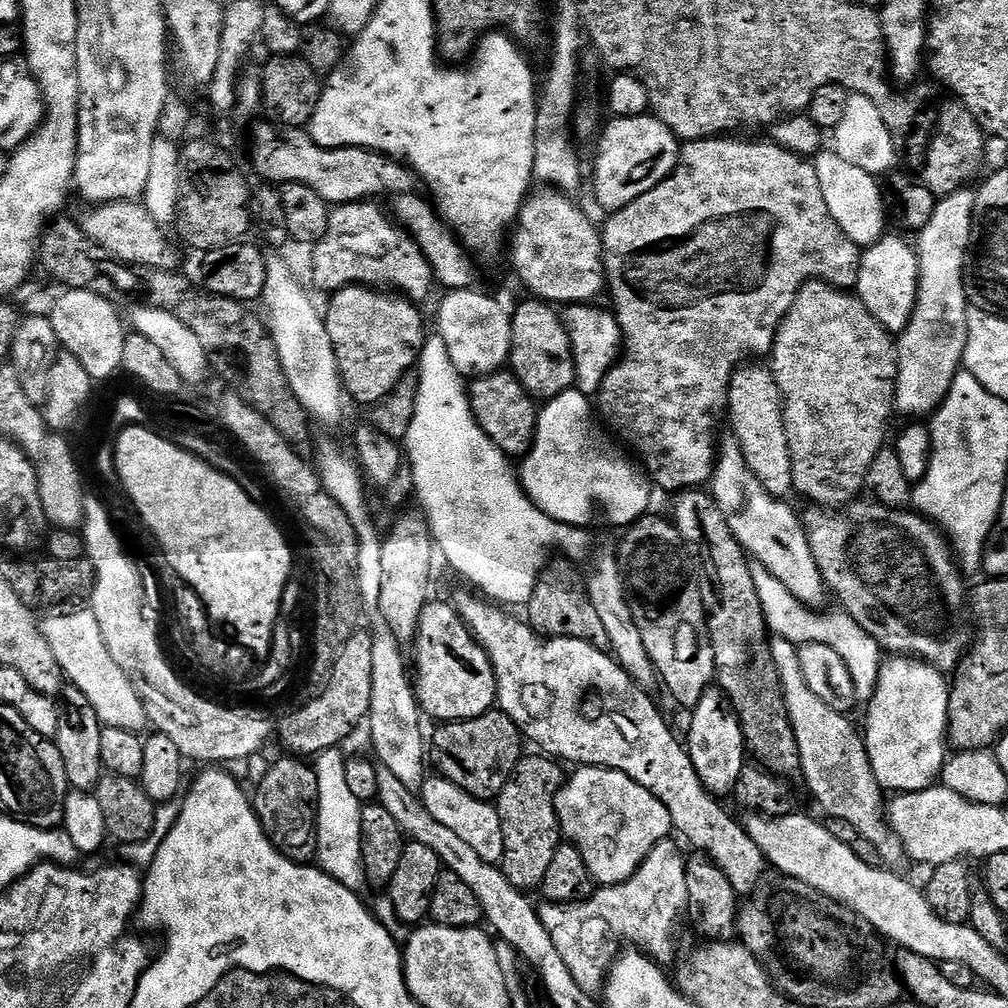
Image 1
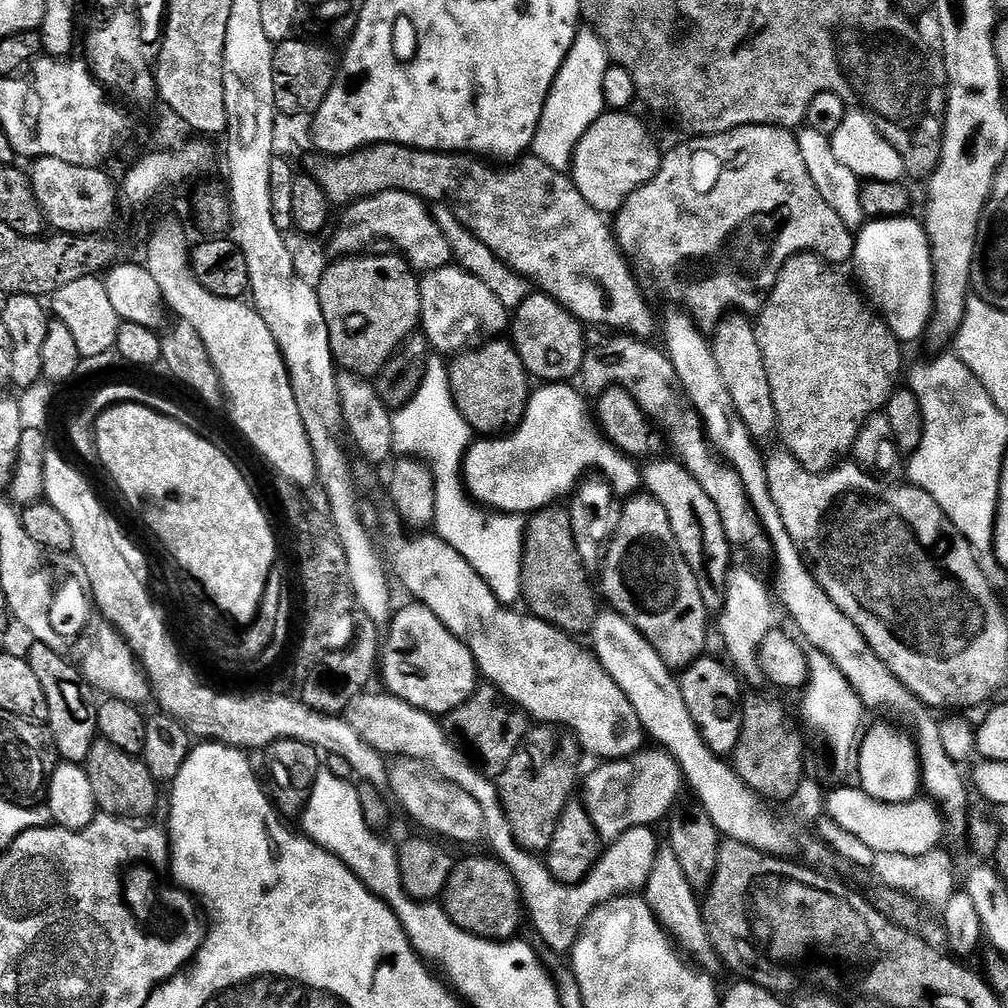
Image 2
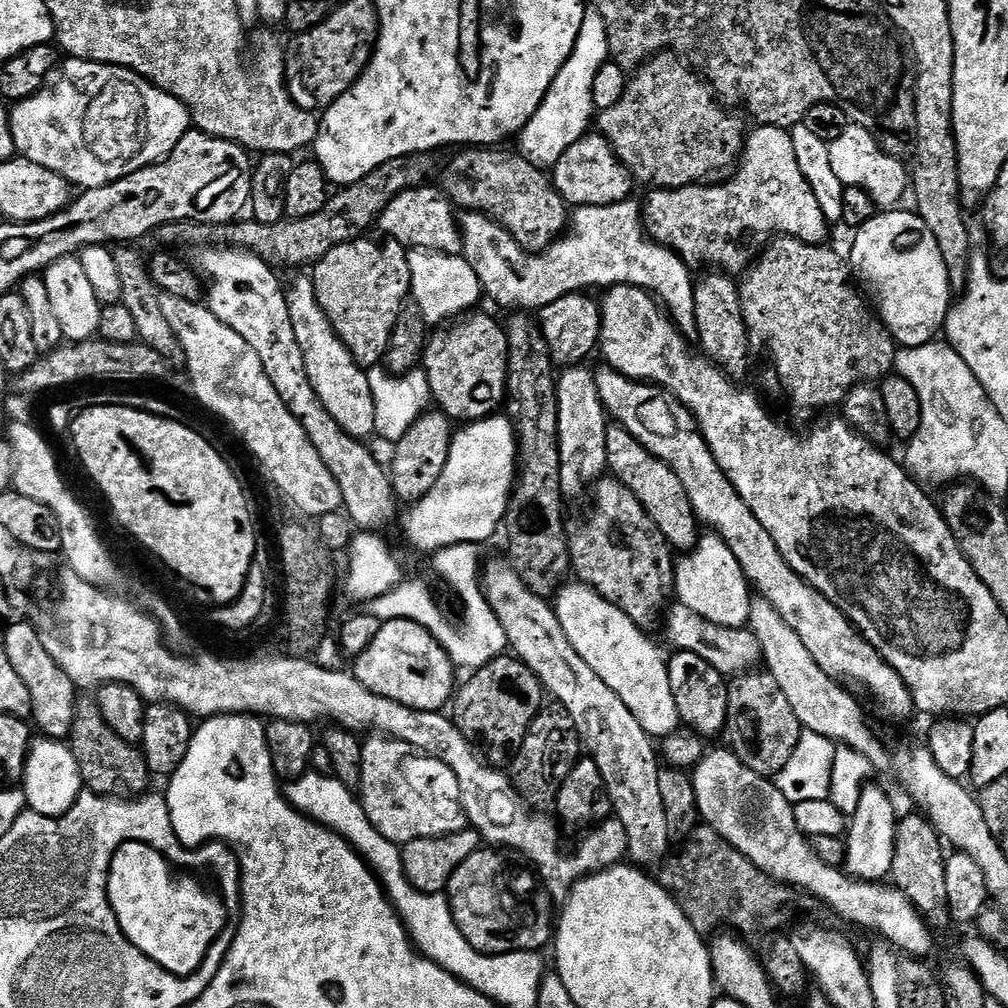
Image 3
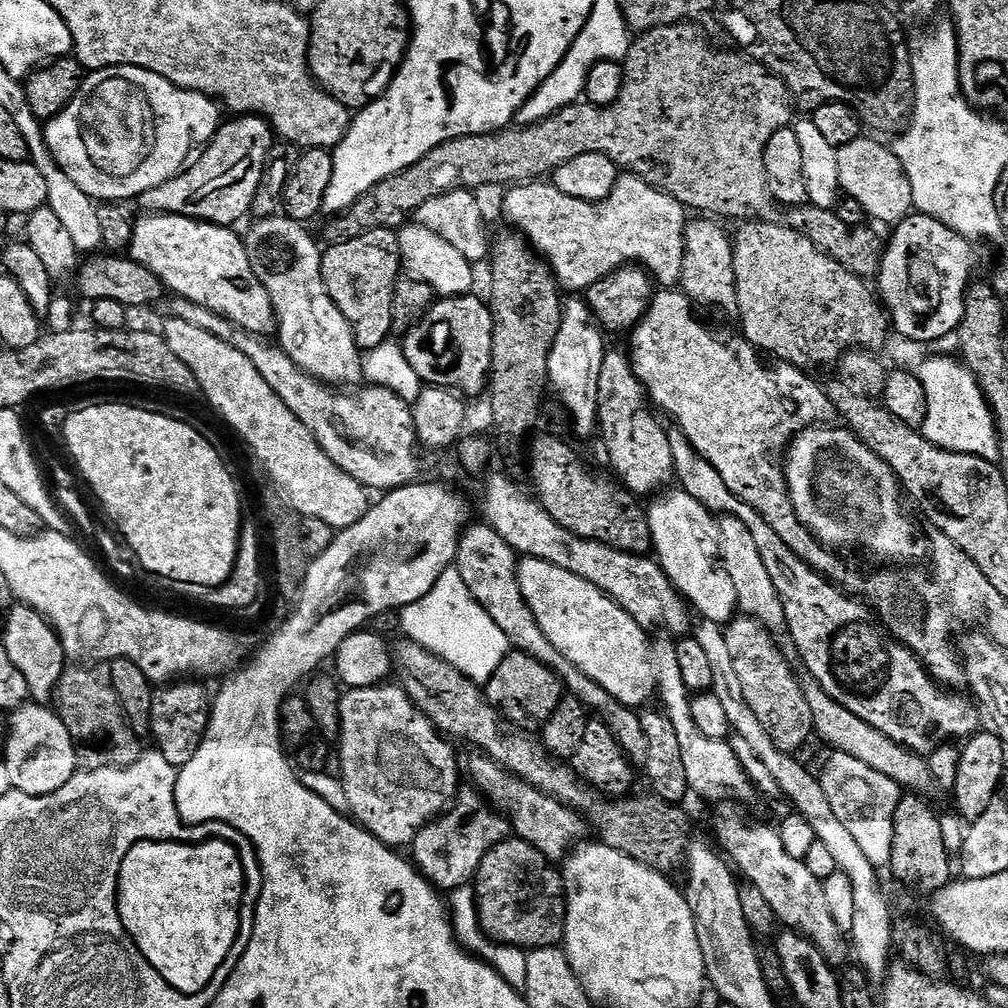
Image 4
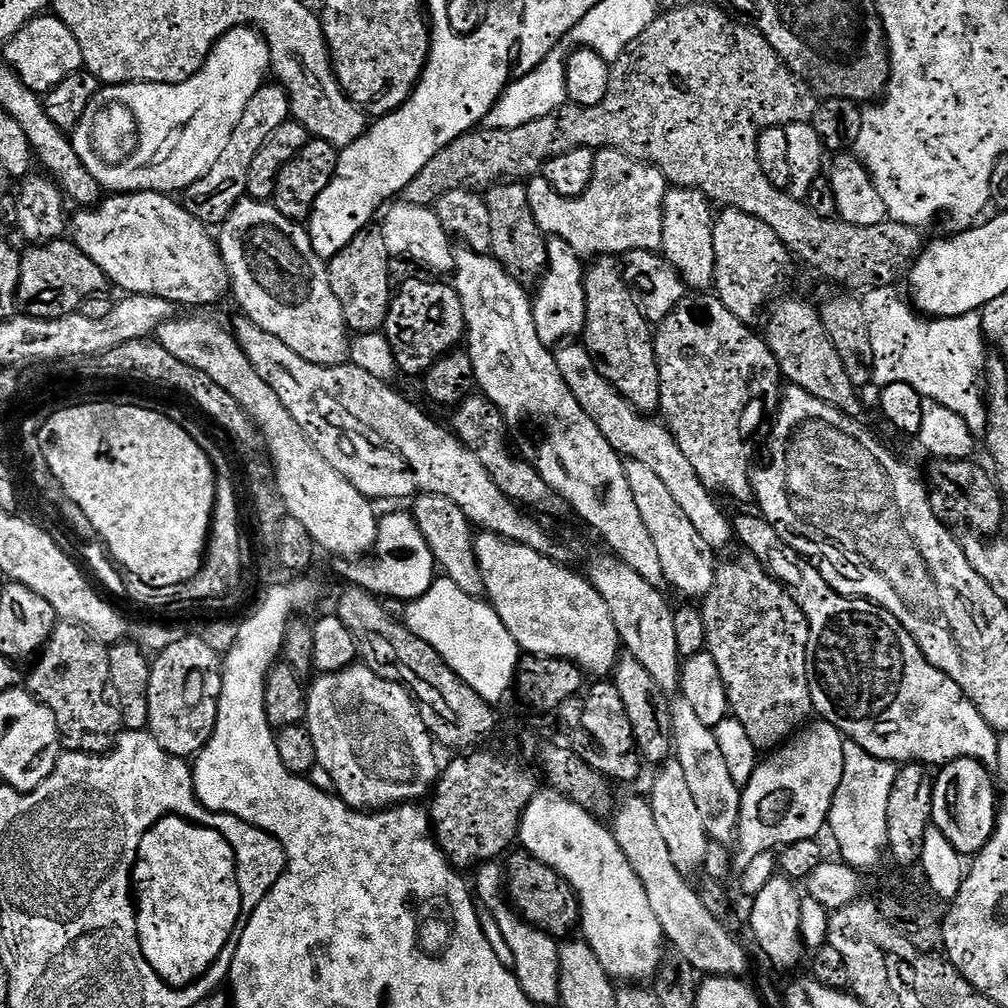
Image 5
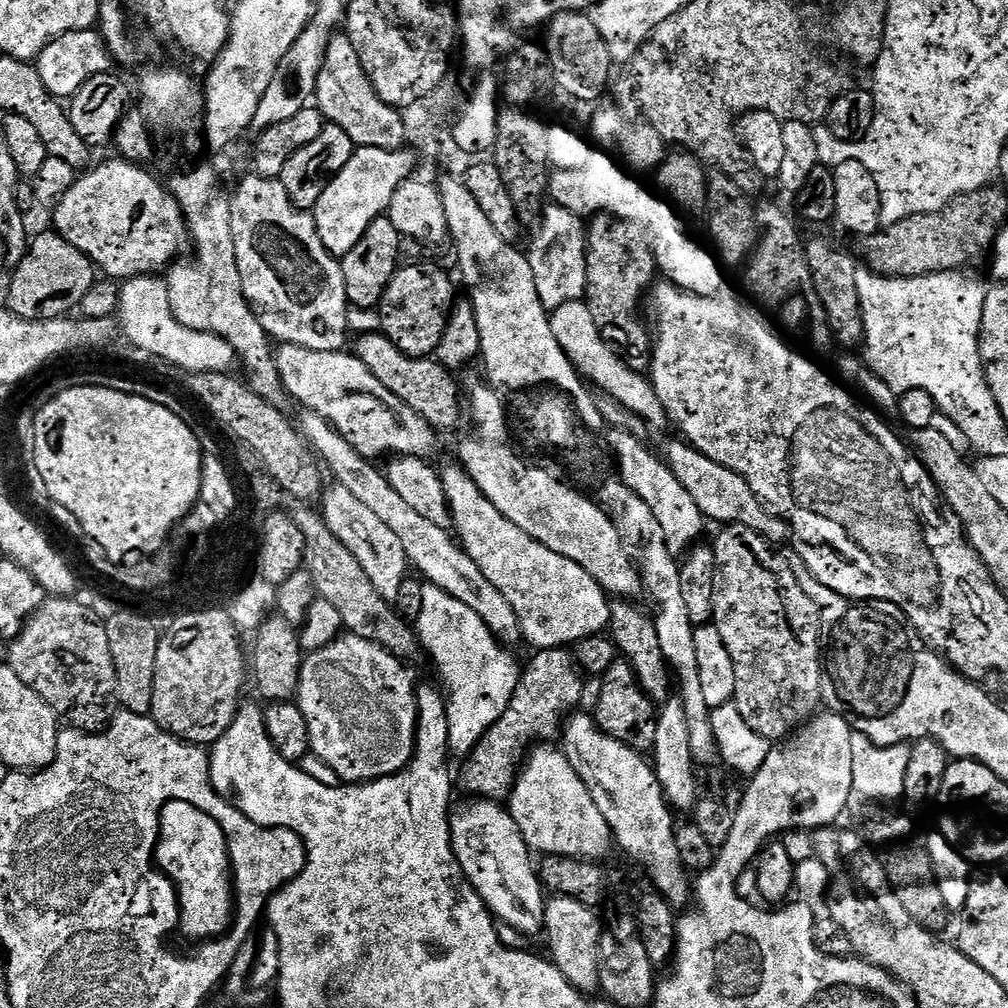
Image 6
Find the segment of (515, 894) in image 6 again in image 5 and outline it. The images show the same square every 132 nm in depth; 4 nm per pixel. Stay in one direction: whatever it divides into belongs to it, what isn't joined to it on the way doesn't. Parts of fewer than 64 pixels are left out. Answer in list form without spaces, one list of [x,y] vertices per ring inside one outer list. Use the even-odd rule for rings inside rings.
[[[485,862],[475,869],[476,884],[474,892],[479,903],[492,911],[496,924],[500,927],[500,936],[512,955],[514,973],[521,984],[522,990],[529,999],[539,1006],[557,1003],[560,1000],[560,944],[557,937],[550,936],[535,924],[529,923],[515,908],[506,896],[506,872],[496,862]]]

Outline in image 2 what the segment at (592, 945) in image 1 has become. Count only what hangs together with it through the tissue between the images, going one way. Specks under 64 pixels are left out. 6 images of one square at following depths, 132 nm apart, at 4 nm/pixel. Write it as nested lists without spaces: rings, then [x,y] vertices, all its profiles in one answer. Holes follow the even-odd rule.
[[[488,808],[482,809],[485,816],[485,839],[489,840],[491,853],[501,864],[507,866],[516,884],[520,887],[526,916],[532,919],[538,935],[548,948],[567,953],[575,942],[588,916],[599,904],[615,900],[618,896],[636,894],[645,887],[651,876],[652,867],[658,857],[656,836],[651,827],[631,828],[626,834],[611,841],[601,853],[596,864],[584,880],[577,884],[563,884],[550,874],[547,863],[539,855],[525,852],[513,838],[508,820],[491,816]]]

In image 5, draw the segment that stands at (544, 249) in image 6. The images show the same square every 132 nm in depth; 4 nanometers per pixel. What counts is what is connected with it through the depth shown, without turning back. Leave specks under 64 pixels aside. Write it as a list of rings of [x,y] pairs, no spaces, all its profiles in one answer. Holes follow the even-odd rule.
[[[552,240],[548,242],[548,262],[545,272],[541,277],[540,290],[536,293],[533,301],[532,313],[534,314],[535,328],[538,330],[538,336],[542,338],[544,344],[549,346],[555,345],[564,338],[565,340],[574,338],[583,328],[587,327],[590,318],[590,303],[586,300],[586,284],[584,282],[584,270],[586,274],[586,266],[584,268],[583,259],[577,255],[572,247],[566,242]]]

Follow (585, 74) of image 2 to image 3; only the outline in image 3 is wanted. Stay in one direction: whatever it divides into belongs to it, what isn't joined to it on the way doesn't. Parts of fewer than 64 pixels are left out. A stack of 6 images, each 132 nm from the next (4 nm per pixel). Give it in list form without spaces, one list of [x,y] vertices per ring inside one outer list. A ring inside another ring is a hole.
[[[596,10],[585,13],[582,30],[579,32],[579,40],[575,50],[559,74],[556,75],[546,98],[540,104],[538,110],[532,115],[531,121],[519,133],[519,149],[521,155],[527,157],[532,164],[538,166],[548,165],[555,167],[566,152],[589,131],[592,114],[596,112],[593,102],[593,84],[597,78],[598,70],[609,61],[611,48],[608,40],[608,27],[604,21],[604,15]]]

